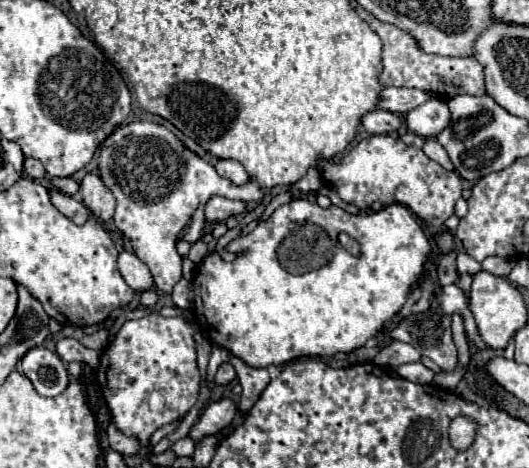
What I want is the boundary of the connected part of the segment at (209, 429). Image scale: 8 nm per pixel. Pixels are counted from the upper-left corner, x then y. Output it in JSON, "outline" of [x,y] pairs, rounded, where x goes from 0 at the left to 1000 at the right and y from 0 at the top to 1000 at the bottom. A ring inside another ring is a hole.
{"outline":[[[422,850],[422,855],[399,859],[376,889],[376,902],[361,915],[357,932],[369,944],[376,944],[384,932],[410,927],[418,915],[429,915],[437,906],[444,885],[448,885],[448,863],[440,859],[440,850]]]}

